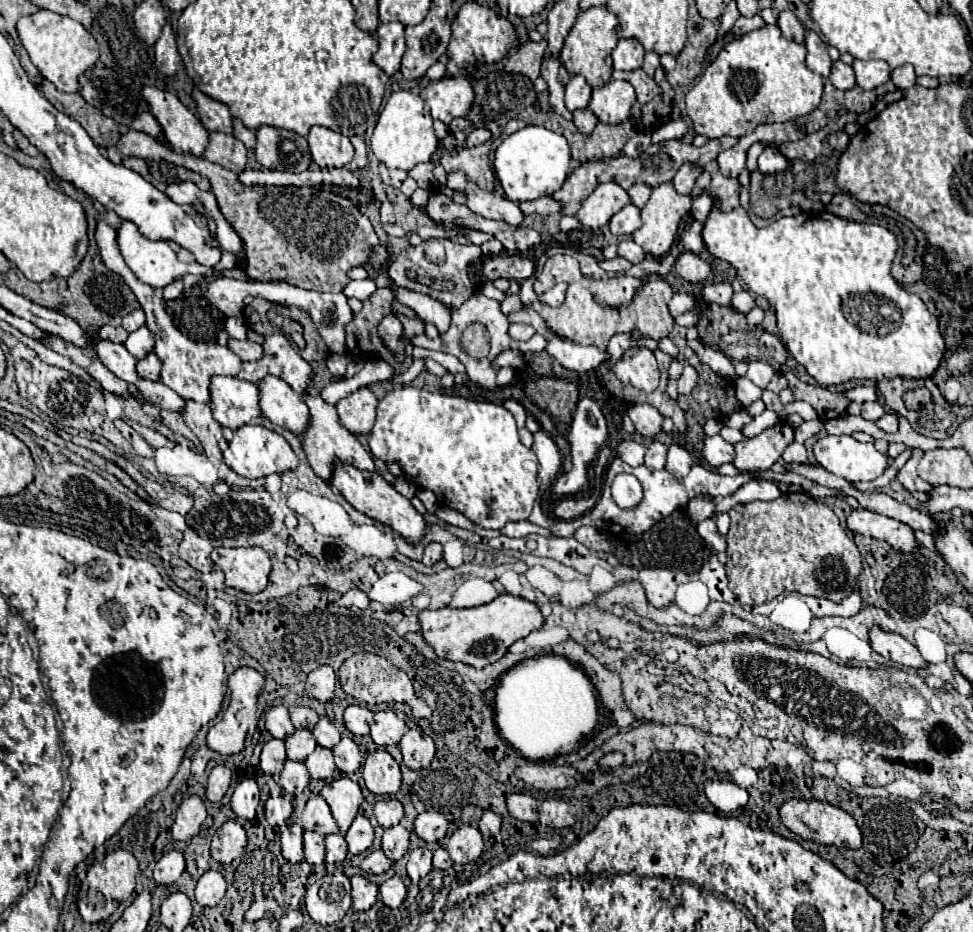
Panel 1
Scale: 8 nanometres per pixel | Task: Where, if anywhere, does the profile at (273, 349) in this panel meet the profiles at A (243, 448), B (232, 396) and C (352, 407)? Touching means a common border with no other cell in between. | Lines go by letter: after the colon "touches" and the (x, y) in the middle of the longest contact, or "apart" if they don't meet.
A: apart
B: touches (246, 380)
C: apart

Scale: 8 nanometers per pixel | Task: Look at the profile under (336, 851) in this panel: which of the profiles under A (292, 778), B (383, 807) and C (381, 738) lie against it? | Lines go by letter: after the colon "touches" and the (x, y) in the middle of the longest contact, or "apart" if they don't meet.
A: apart
B: apart
C: apart

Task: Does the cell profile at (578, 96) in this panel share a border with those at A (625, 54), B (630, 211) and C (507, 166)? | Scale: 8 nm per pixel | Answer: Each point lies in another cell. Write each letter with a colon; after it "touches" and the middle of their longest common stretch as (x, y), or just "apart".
A: apart
B: apart
C: apart

